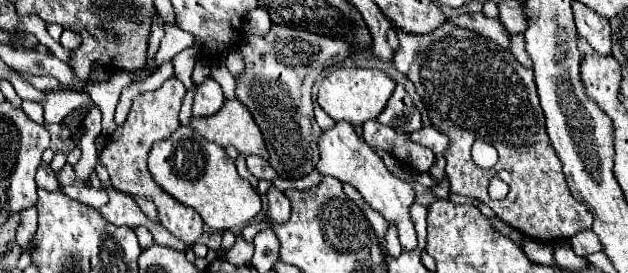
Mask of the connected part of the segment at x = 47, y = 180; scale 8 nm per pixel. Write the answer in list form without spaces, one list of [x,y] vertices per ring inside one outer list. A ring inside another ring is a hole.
[[[41,163],[37,169],[37,187],[45,189],[45,191],[59,191],[59,183],[55,179],[55,173],[47,163]]]

